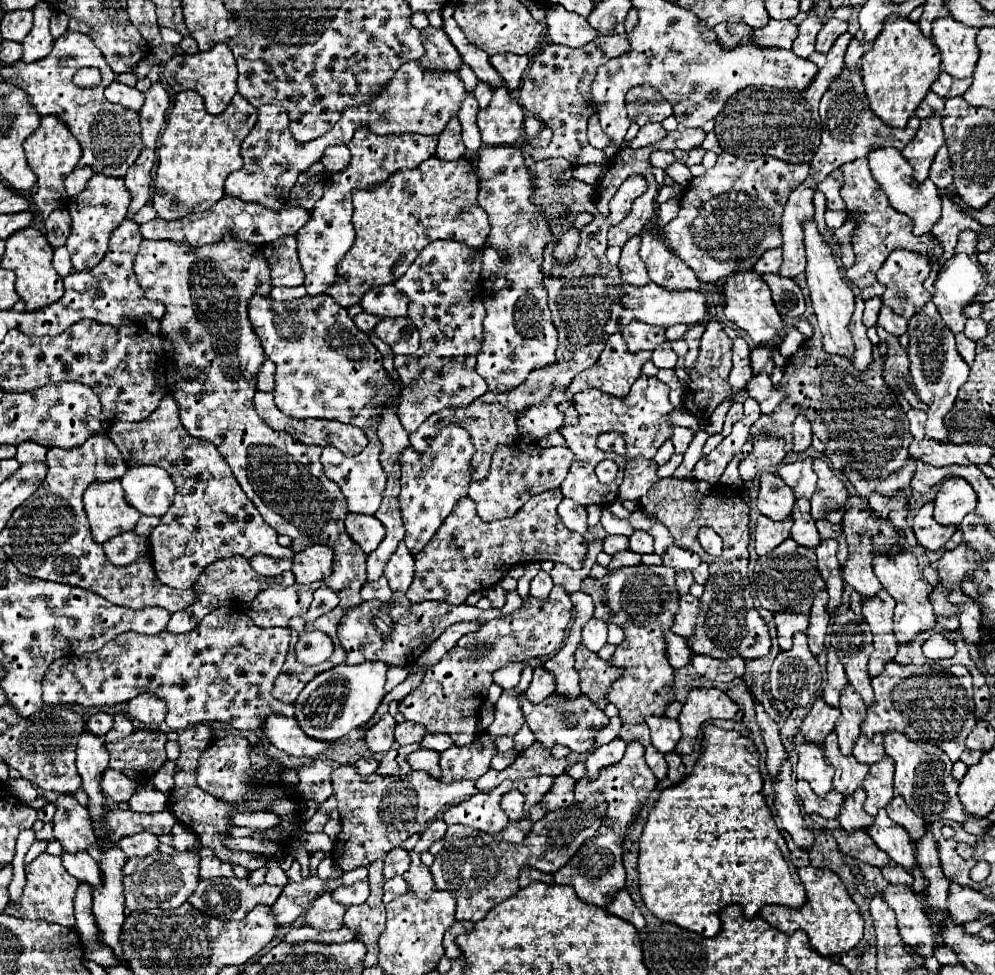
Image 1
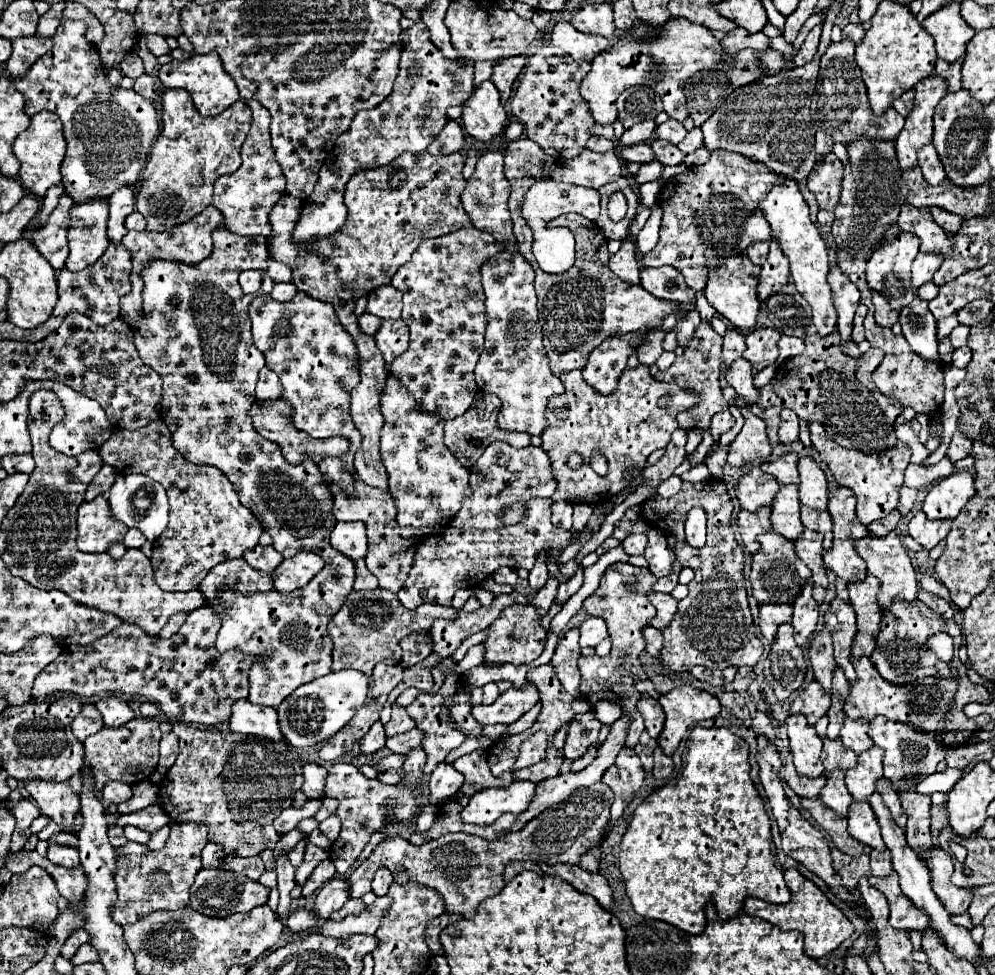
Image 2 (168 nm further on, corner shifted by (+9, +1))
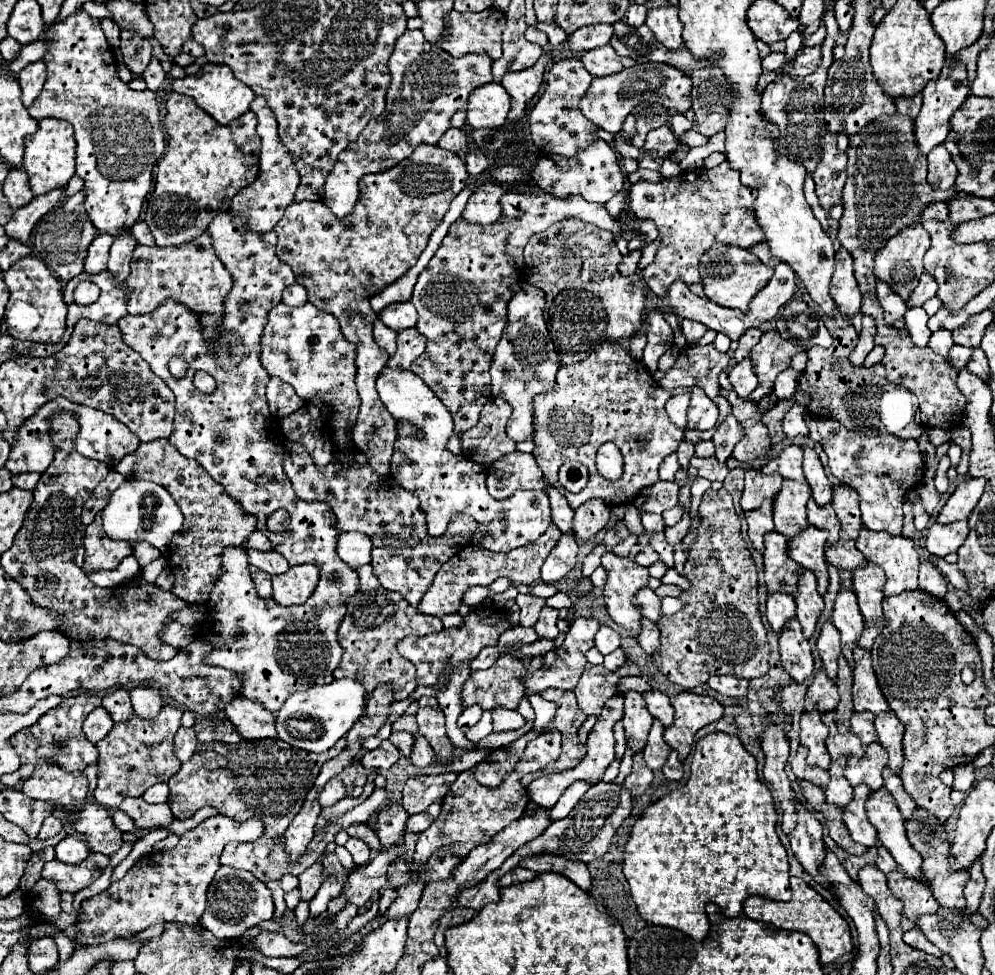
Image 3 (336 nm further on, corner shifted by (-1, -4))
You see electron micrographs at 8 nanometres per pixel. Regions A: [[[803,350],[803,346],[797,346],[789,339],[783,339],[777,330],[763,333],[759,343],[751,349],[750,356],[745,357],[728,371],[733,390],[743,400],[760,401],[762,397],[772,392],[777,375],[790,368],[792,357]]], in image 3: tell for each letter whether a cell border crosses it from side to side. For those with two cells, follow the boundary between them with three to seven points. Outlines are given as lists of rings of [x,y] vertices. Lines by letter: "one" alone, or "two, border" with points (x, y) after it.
A: two, border (750, 356), (757, 384), (748, 395), (748, 399)

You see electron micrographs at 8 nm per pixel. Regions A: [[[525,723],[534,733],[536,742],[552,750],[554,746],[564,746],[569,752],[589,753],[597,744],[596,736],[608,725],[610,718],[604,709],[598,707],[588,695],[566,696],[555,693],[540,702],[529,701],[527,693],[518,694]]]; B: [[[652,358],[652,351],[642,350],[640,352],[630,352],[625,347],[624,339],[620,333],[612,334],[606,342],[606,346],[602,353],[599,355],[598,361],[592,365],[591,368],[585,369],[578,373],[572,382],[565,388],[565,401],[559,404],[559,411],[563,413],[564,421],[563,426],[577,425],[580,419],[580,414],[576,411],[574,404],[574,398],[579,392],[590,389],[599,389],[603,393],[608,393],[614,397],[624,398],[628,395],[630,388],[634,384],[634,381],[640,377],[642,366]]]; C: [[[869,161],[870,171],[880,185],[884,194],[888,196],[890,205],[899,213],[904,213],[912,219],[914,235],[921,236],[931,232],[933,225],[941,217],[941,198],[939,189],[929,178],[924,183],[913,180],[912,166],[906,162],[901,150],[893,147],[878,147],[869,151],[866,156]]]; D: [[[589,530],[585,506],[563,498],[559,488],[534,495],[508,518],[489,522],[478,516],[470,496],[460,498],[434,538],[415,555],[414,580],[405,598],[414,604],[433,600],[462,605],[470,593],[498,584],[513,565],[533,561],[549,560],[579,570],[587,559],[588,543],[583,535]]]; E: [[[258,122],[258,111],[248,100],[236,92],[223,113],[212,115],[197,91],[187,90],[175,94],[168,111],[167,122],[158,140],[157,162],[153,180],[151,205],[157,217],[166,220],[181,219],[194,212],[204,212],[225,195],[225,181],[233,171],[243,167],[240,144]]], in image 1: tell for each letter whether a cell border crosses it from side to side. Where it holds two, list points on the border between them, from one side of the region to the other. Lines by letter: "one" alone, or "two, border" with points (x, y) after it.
A: one
B: one
C: one
D: two, border (563, 498), (556, 508), (560, 520), (567, 528), (582, 535)
E: one

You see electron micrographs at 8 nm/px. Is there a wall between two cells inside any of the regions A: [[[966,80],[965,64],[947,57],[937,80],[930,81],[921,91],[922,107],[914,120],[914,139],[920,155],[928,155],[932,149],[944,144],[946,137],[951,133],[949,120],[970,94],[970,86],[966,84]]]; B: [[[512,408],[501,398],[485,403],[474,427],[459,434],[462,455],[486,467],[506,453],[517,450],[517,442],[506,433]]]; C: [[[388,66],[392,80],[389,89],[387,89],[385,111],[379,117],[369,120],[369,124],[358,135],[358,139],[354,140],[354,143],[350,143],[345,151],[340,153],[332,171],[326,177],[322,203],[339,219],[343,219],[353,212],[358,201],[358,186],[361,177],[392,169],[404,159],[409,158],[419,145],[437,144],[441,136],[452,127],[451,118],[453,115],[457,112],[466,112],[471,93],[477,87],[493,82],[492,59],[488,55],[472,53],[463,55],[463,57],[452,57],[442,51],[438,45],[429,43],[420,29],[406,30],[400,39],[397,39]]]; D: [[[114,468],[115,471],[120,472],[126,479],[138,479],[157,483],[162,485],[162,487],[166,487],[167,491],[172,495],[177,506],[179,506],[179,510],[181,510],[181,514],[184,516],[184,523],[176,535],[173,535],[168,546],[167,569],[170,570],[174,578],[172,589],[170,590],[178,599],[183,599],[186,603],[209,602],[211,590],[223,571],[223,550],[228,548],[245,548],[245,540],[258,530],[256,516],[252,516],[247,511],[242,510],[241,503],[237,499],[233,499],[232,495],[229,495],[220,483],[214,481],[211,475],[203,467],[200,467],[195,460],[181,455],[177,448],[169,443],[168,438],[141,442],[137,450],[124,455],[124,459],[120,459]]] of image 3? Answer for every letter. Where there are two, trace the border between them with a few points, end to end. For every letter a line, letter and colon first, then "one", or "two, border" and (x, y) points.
A: one
B: one
C: one
D: one

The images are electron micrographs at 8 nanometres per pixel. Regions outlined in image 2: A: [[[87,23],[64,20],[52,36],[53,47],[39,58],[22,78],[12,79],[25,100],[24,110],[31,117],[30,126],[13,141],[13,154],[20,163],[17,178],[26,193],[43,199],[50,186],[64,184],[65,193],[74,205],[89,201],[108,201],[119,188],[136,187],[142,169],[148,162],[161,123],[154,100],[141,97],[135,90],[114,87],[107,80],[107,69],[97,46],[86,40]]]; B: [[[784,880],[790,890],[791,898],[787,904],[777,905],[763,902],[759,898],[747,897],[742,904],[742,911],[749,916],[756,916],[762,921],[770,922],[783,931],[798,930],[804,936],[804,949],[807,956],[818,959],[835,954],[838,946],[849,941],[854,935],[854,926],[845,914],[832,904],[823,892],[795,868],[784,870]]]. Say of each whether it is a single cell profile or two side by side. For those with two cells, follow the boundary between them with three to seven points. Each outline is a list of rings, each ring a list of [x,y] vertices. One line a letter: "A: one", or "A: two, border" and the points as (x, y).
A: two, border (31, 117), (39, 111), (48, 110), (59, 118), (66, 142), (59, 167), (62, 181)
B: one

